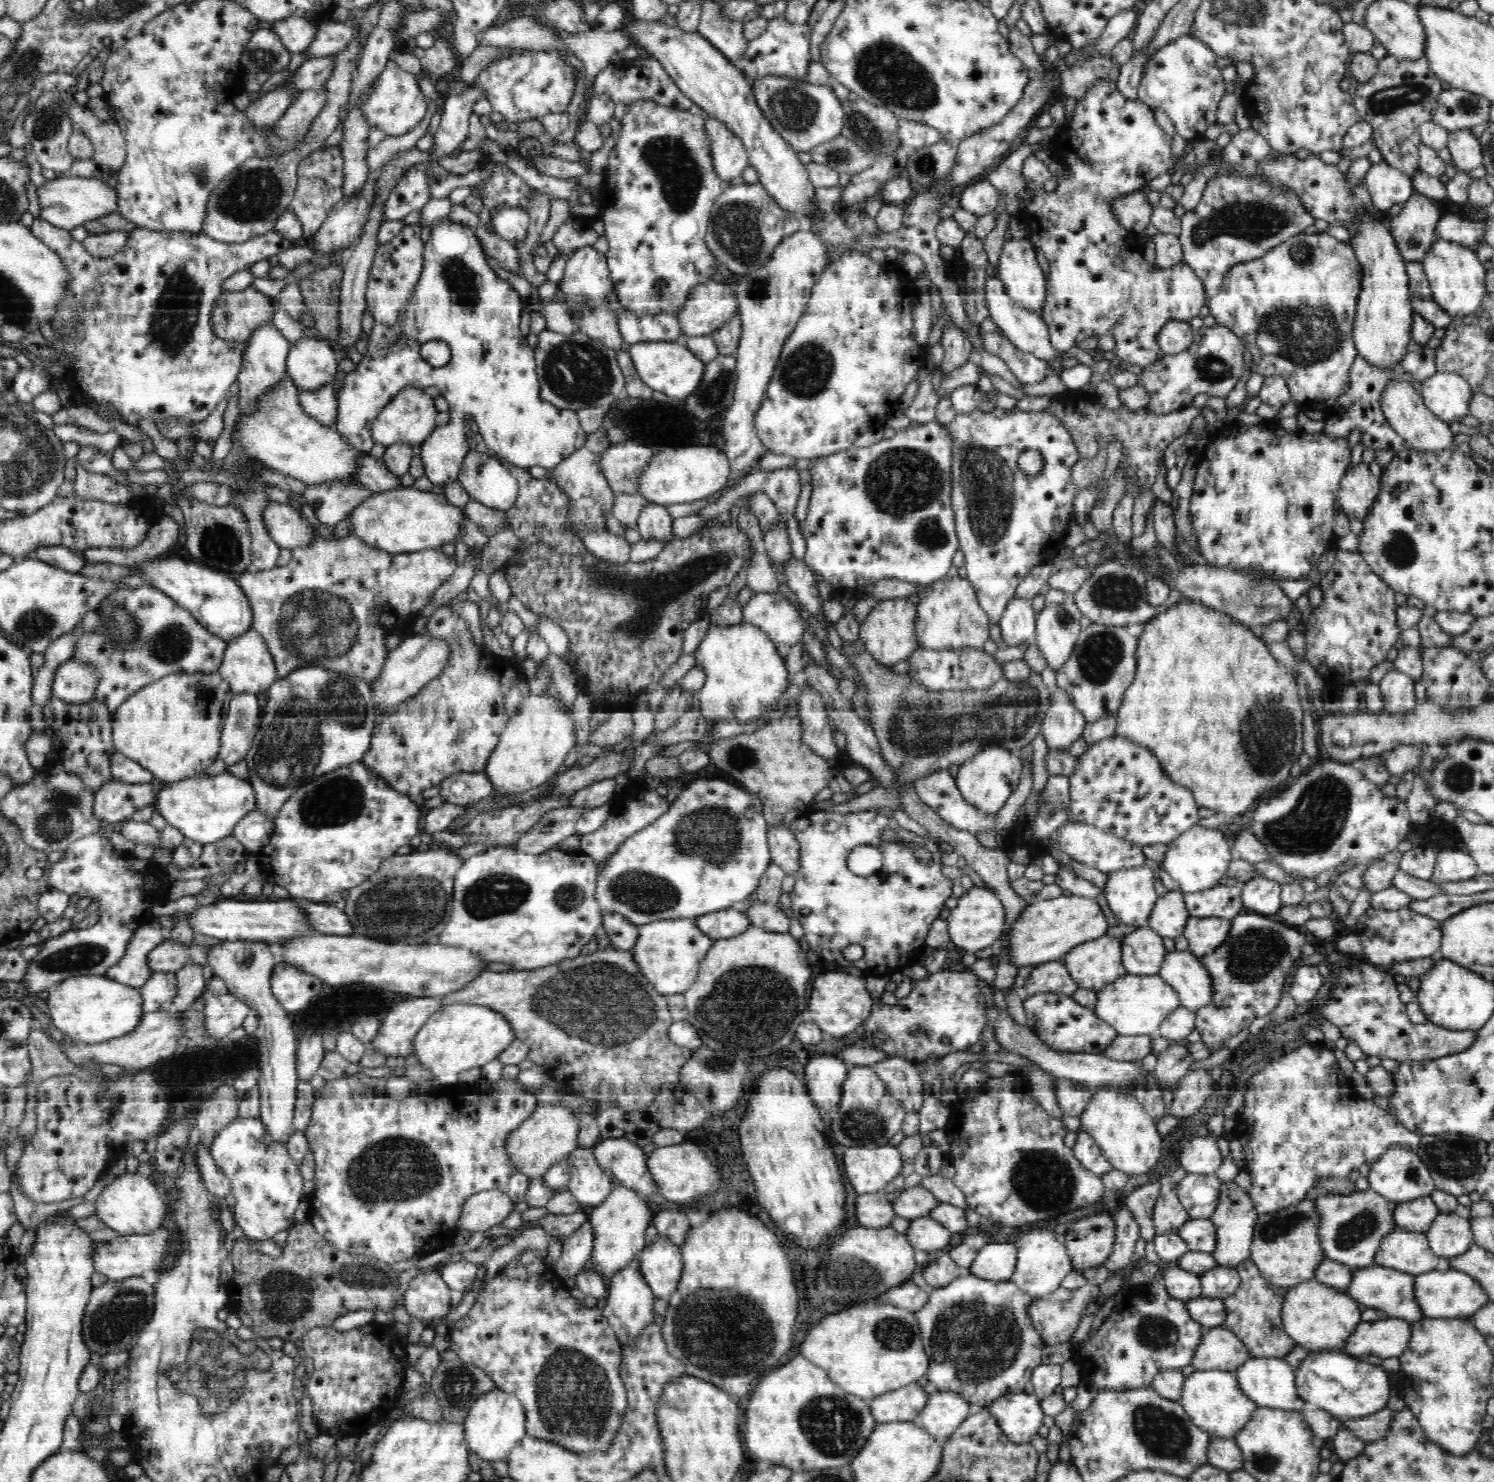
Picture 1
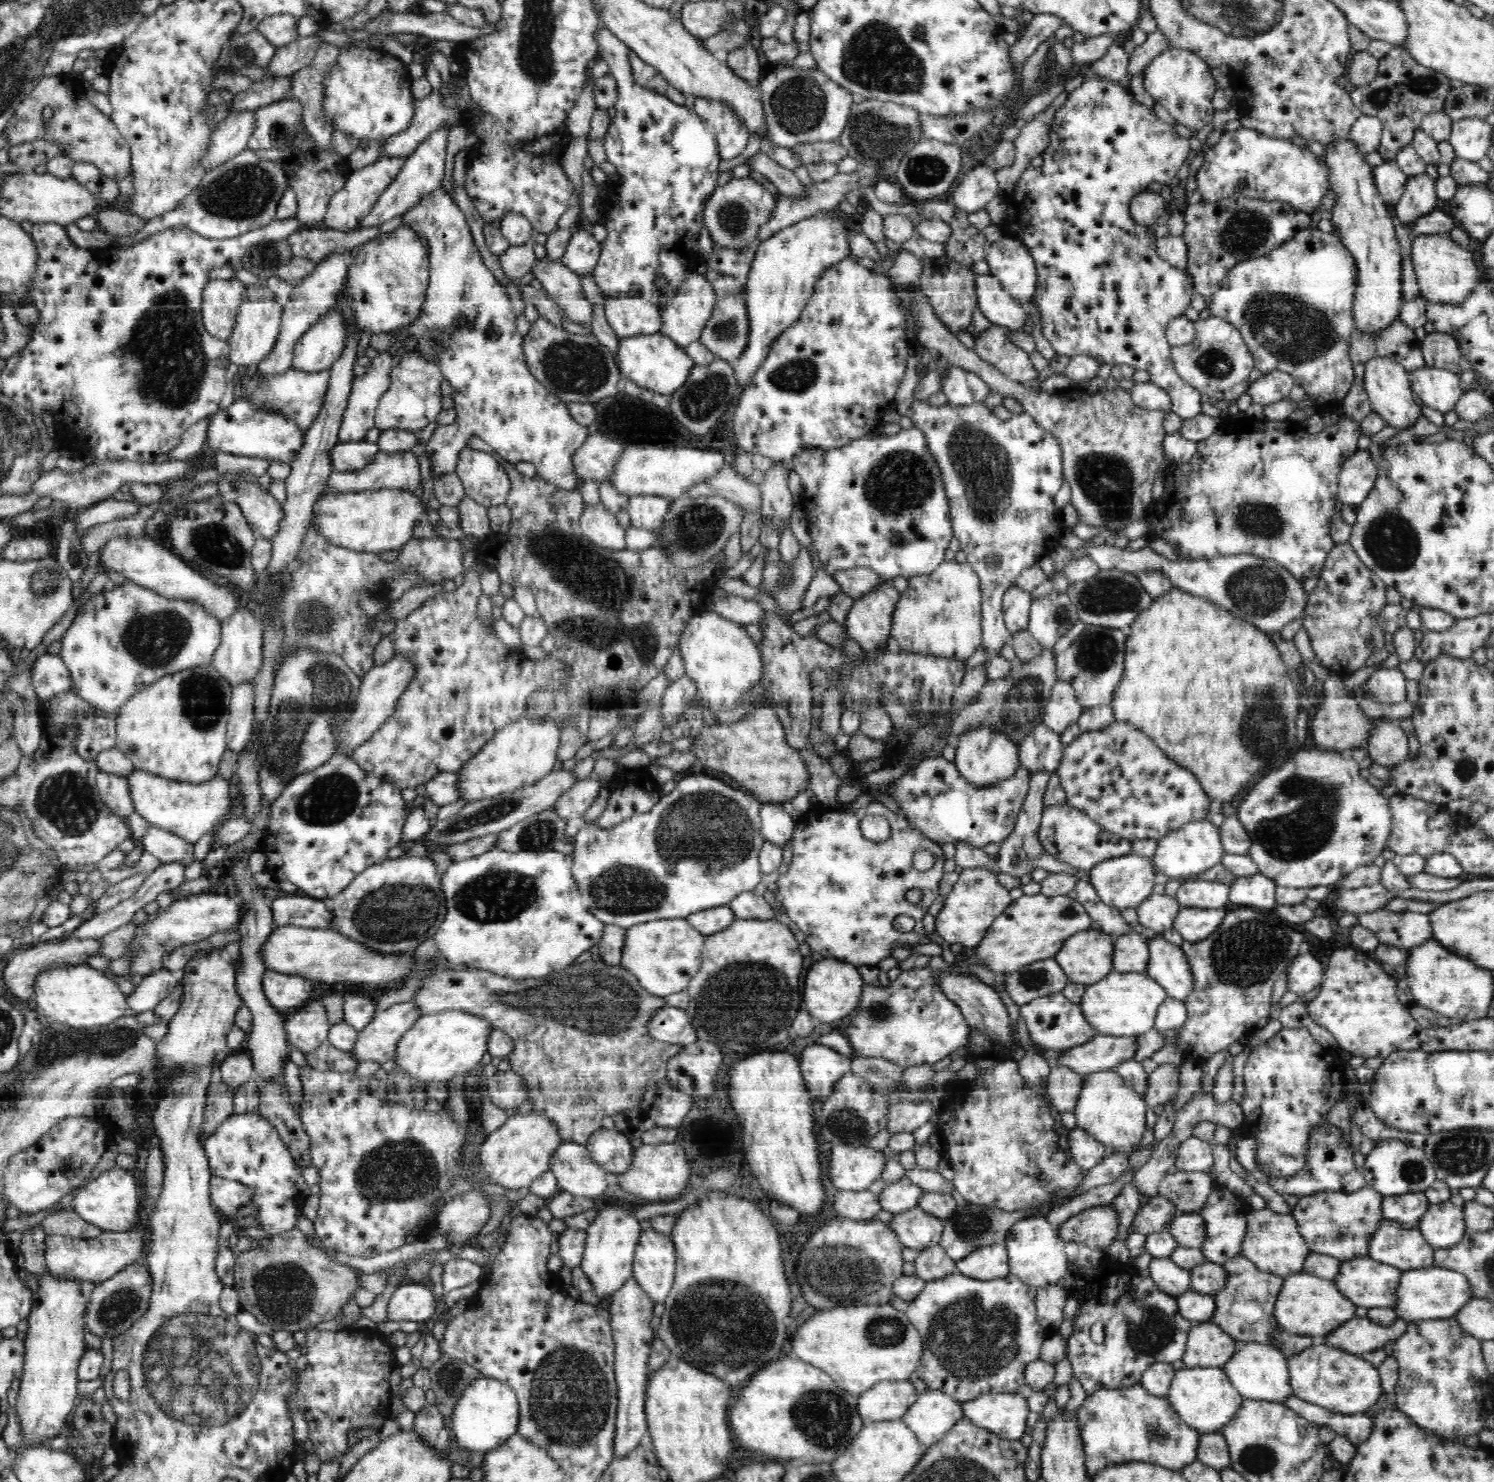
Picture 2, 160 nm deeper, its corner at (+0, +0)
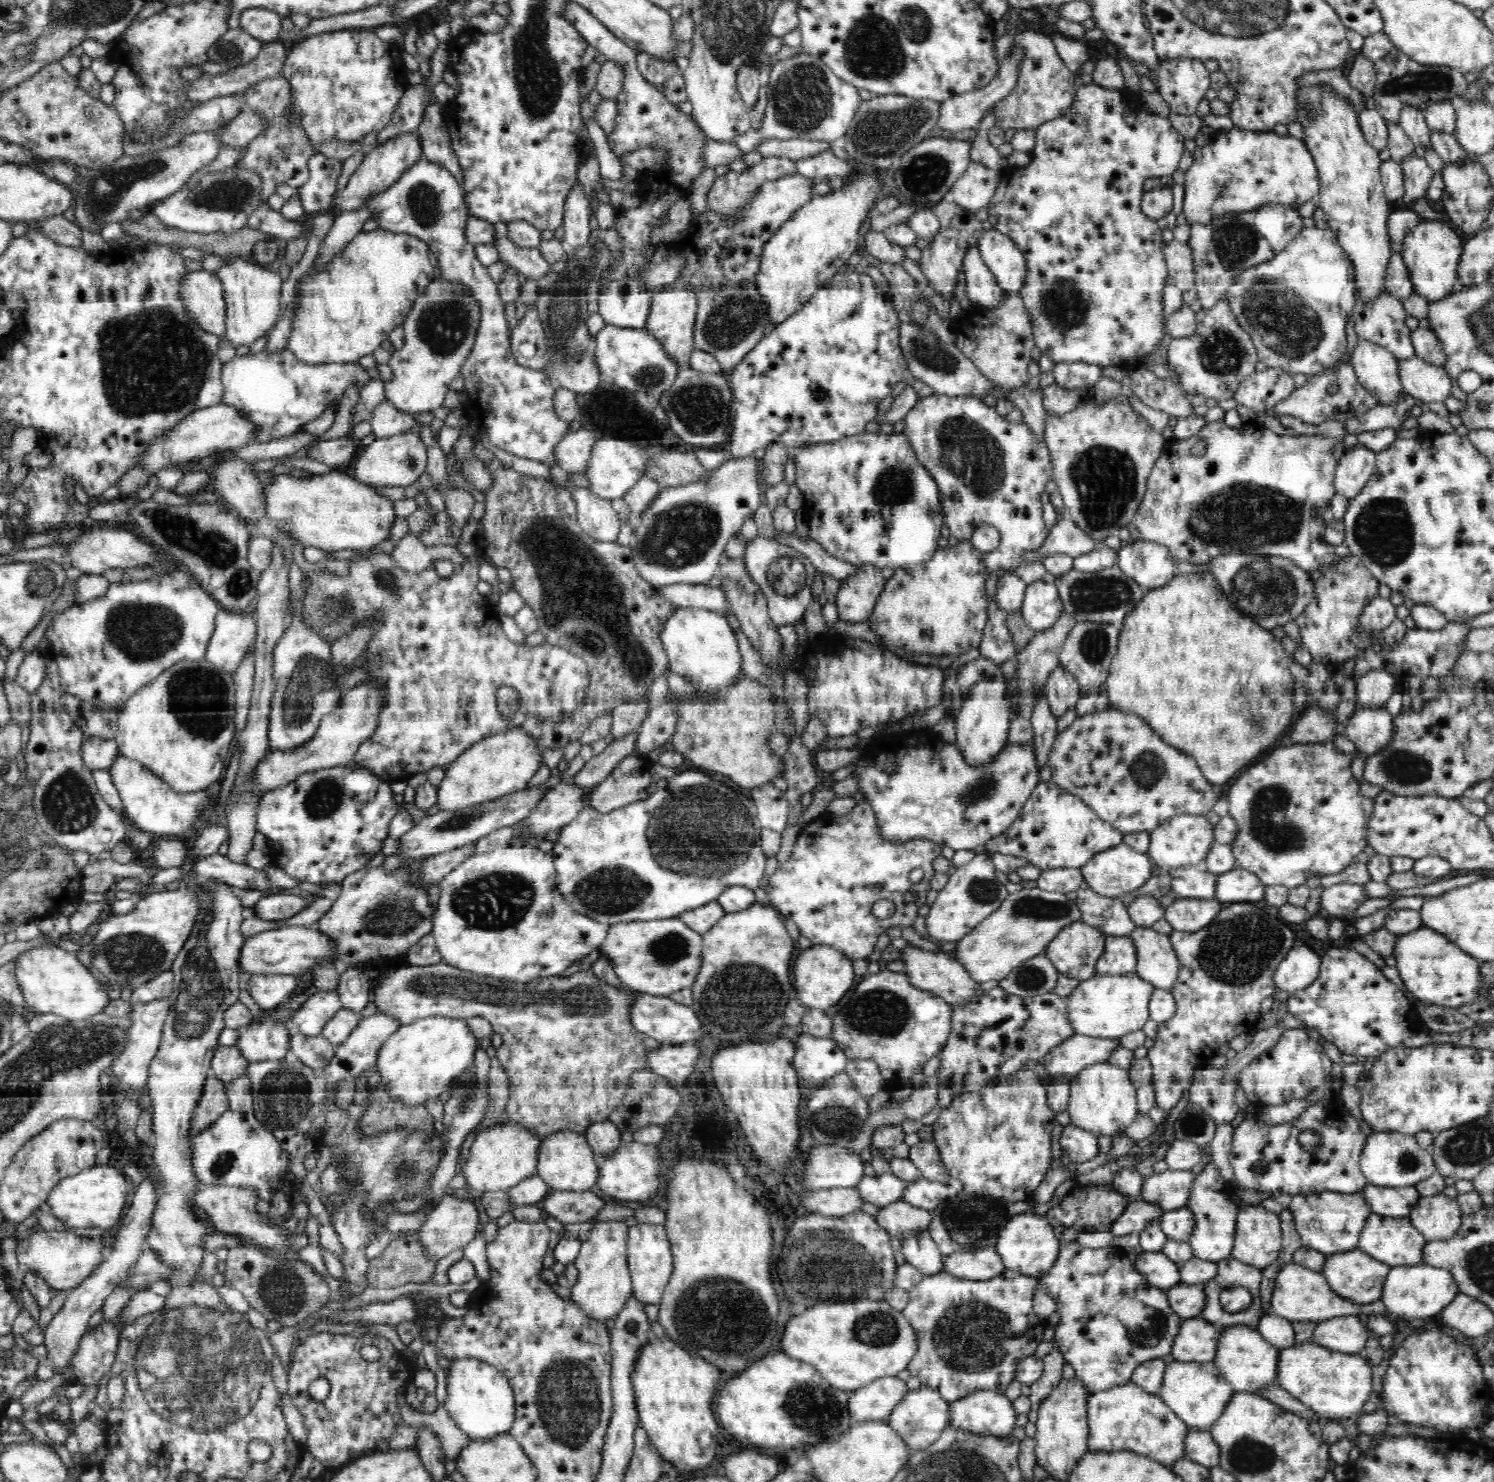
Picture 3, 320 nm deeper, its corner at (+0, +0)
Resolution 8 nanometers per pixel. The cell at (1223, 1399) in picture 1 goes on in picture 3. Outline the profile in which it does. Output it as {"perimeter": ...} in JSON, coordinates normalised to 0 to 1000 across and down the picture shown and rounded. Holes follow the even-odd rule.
{"perimeter":[[[784,918],[780,921],[778,935],[774,940],[798,965],[809,965],[824,946],[825,935],[812,920],[794,920]]]}

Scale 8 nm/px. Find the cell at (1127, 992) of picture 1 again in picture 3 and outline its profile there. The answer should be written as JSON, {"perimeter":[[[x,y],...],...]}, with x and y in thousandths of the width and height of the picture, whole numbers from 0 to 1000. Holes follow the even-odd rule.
{"perimeter":[[[760,656],[750,658],[736,658],[723,662],[722,666],[714,674],[715,688],[720,698],[730,700],[749,701],[763,695],[770,687],[768,677],[774,666],[763,660]]]}

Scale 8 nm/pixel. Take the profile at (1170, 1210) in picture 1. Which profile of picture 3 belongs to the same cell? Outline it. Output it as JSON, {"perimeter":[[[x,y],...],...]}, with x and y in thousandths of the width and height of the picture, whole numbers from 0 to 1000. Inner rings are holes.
{"perimeter":[[[764,809],[756,811],[752,818],[744,828],[746,834],[754,834],[754,833],[762,833],[767,830],[770,825],[772,825],[779,819],[775,812],[768,812]]]}

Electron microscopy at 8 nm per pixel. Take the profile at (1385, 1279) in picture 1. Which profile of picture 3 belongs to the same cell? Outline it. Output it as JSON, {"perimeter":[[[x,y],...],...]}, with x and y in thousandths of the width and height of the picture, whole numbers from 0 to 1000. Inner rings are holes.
{"perimeter":[[[909,843],[896,847],[888,847],[888,853],[884,859],[894,873],[909,880],[916,880],[920,879],[922,877],[925,877],[926,865],[930,857],[930,854],[926,853]]]}

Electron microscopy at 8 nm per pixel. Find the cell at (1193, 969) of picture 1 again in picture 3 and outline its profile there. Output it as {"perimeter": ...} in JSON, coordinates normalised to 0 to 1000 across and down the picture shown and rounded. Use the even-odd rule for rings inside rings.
{"perimeter":[[[762,625],[755,632],[761,640],[760,657],[774,667],[784,669],[789,661],[790,650],[783,632]]]}

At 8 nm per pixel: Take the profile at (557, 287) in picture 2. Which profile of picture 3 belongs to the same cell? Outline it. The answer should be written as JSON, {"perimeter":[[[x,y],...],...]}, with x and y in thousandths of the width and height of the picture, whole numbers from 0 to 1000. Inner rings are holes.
{"perimeter":[[[331,150],[330,152],[332,156],[330,166],[333,169],[336,177],[340,177],[343,182],[352,186],[356,192],[369,184],[368,177],[363,173],[360,167],[347,167],[339,159],[339,150]]]}

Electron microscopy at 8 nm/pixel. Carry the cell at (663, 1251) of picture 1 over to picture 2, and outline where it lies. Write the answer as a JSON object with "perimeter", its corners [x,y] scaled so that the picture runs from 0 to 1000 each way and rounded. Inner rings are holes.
{"perimeter":[[[435,829],[430,831],[423,852],[424,861],[438,879],[444,879],[449,871],[452,857],[449,833]]]}

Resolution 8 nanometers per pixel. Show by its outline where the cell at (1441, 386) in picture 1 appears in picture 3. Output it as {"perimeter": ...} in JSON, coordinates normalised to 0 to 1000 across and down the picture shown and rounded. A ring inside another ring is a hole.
{"perimeter":[[[949,240],[936,243],[936,256],[939,265],[953,272],[965,271],[971,267],[972,257],[964,247],[956,246]]]}

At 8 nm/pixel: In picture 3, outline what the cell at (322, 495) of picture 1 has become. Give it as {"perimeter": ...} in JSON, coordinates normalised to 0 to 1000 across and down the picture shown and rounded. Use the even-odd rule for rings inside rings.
{"perimeter":[[[278,289],[252,297],[241,305],[234,315],[234,319],[238,324],[250,328],[273,328],[276,327],[282,320],[286,314],[286,302]]]}

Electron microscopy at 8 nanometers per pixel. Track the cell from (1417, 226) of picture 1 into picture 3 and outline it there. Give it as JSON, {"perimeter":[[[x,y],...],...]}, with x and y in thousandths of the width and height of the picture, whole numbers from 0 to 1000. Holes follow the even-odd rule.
{"perimeter":[[[947,103],[939,107],[937,110],[940,118],[940,130],[936,138],[938,140],[945,142],[946,136],[950,134],[954,135],[954,128],[961,117],[954,108],[950,107]]]}

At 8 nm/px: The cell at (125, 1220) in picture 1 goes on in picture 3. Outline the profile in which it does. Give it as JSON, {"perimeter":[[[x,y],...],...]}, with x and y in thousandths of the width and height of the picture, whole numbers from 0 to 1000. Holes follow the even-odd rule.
{"perimeter":[[[64,786],[48,794],[48,796],[43,796],[35,804],[29,816],[41,824],[46,829],[65,828],[72,831],[81,825],[87,798],[87,796],[84,796],[84,792],[80,792],[76,787]]]}

